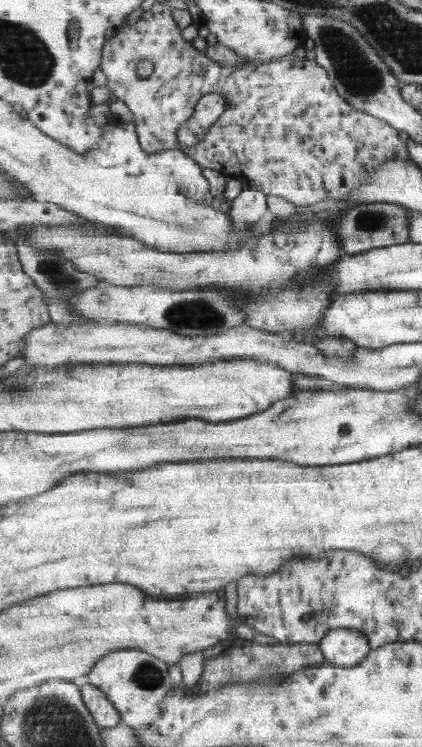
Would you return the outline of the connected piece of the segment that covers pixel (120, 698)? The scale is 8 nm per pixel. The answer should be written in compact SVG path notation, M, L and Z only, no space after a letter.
M123 649L121 652L113 651L105 655L88 674L88 683L105 692L115 708L118 708L125 724L137 731L158 721L162 708L166 706L167 695L174 688L170 665L141 649Z

